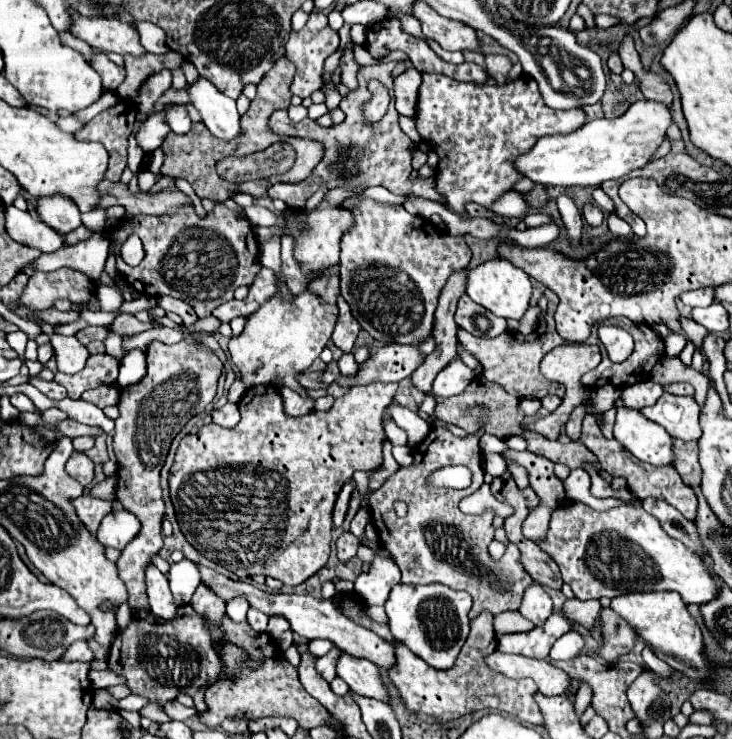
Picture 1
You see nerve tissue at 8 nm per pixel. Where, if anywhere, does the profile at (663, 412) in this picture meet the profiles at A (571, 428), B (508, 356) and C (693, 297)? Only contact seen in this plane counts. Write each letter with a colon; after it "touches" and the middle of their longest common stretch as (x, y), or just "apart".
A: apart
B: apart
C: apart

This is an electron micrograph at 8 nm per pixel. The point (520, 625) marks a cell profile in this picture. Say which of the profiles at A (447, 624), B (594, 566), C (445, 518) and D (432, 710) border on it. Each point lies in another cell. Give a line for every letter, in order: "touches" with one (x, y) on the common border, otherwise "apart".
A: apart
B: apart
C: touches (505, 611)
D: touches (493, 625)

